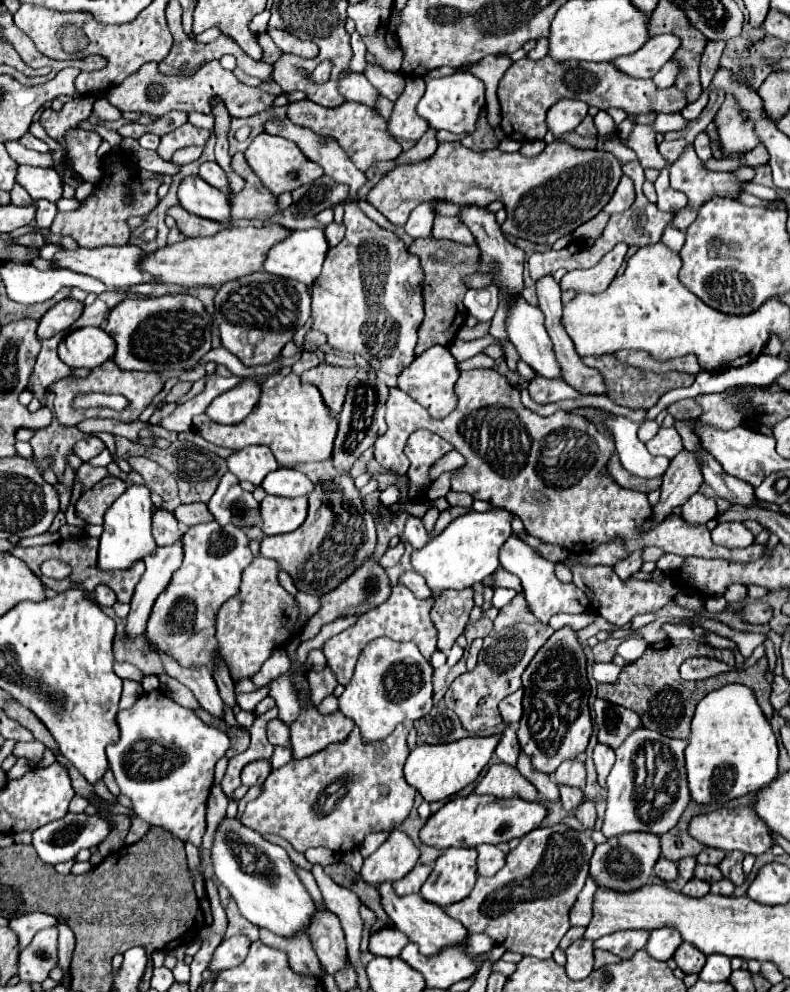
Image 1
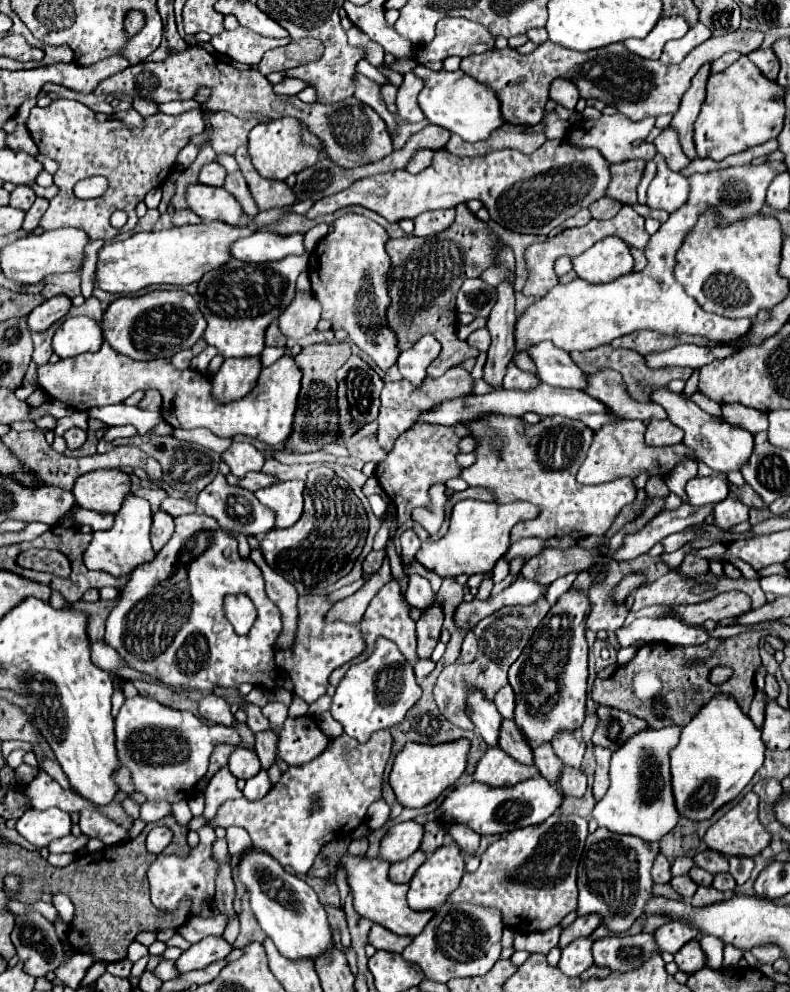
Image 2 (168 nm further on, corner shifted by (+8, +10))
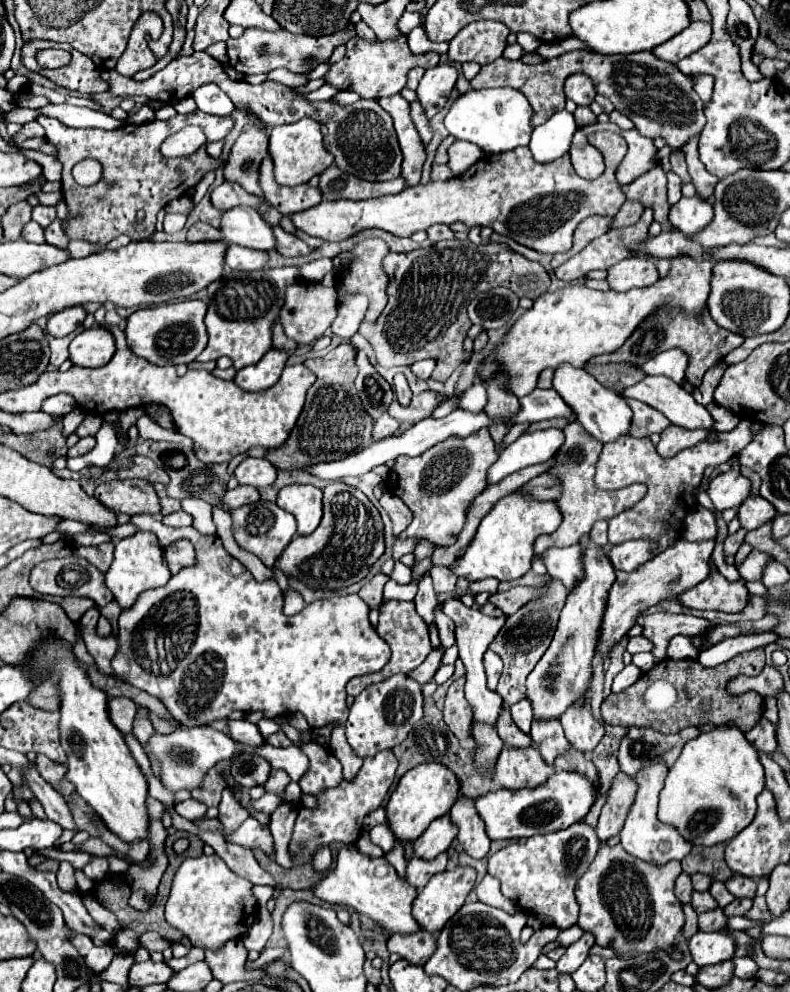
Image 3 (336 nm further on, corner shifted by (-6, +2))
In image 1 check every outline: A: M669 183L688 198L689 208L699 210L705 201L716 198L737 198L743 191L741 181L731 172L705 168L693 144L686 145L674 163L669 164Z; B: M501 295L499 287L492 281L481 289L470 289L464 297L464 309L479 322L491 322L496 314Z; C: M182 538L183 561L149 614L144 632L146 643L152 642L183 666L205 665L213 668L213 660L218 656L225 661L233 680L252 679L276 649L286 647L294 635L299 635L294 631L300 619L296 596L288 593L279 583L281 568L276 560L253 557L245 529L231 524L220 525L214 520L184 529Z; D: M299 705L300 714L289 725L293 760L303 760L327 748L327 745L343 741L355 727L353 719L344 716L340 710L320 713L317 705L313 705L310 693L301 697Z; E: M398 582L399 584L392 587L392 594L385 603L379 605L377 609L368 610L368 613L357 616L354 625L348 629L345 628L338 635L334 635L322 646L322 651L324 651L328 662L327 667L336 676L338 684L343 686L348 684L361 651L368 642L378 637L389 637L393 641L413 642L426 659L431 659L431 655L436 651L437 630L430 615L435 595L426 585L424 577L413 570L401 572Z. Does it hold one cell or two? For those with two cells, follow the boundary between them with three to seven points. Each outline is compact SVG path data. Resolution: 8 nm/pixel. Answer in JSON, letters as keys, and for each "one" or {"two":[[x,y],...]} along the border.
{"A":"one","B":"one","C":{"two":[[255,557],[241,573],[237,591],[216,611],[214,636],[217,642],[218,655]]},"D":"one","E":{"two":[[399,584],[403,584],[419,598],[433,595]]}}

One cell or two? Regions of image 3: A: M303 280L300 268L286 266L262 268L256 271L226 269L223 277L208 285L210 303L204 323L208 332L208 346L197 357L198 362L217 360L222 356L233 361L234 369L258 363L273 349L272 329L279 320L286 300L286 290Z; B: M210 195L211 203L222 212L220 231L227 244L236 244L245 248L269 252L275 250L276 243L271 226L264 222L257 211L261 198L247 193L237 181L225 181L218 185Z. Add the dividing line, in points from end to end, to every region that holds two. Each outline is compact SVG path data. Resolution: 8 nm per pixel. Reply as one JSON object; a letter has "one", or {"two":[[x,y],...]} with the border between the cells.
{"A":"one","B":{"two":[[256,208],[250,205],[238,205],[222,212]]}}

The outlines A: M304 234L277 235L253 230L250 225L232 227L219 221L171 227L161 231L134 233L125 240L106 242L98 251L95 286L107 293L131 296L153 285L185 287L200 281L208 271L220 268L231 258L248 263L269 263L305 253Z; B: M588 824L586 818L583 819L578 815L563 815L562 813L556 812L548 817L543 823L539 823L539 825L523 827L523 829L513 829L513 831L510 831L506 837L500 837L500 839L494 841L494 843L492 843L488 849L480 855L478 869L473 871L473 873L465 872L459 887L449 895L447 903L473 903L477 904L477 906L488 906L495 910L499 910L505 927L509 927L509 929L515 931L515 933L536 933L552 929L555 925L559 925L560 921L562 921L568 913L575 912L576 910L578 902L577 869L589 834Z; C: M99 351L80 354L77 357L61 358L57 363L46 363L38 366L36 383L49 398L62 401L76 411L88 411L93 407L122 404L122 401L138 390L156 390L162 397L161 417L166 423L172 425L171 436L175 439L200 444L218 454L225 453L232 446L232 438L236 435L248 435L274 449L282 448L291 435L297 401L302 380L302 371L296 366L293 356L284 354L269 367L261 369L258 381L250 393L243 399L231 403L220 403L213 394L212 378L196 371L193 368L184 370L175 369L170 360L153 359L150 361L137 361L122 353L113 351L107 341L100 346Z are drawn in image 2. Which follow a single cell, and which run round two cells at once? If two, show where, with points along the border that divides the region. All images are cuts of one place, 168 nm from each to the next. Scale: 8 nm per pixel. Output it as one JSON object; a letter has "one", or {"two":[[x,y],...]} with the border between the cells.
{"A":{"two":[[253,230],[247,236],[238,238],[229,247],[229,254],[232,257]]},"B":"one","C":{"two":[[172,428],[204,427],[218,436],[231,438]]}}

